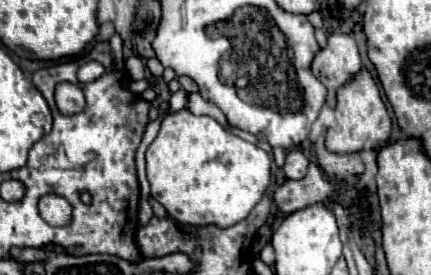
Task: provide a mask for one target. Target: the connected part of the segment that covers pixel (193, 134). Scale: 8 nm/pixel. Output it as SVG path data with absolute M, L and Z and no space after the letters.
M187 107L175 113L171 111L163 117L161 129L155 141L149 145L145 159L153 199L157 199L167 209L169 217L181 225L199 227L213 223L219 227L231 227L251 213L271 181L271 157L261 147L225 131L209 115L193 115Z

